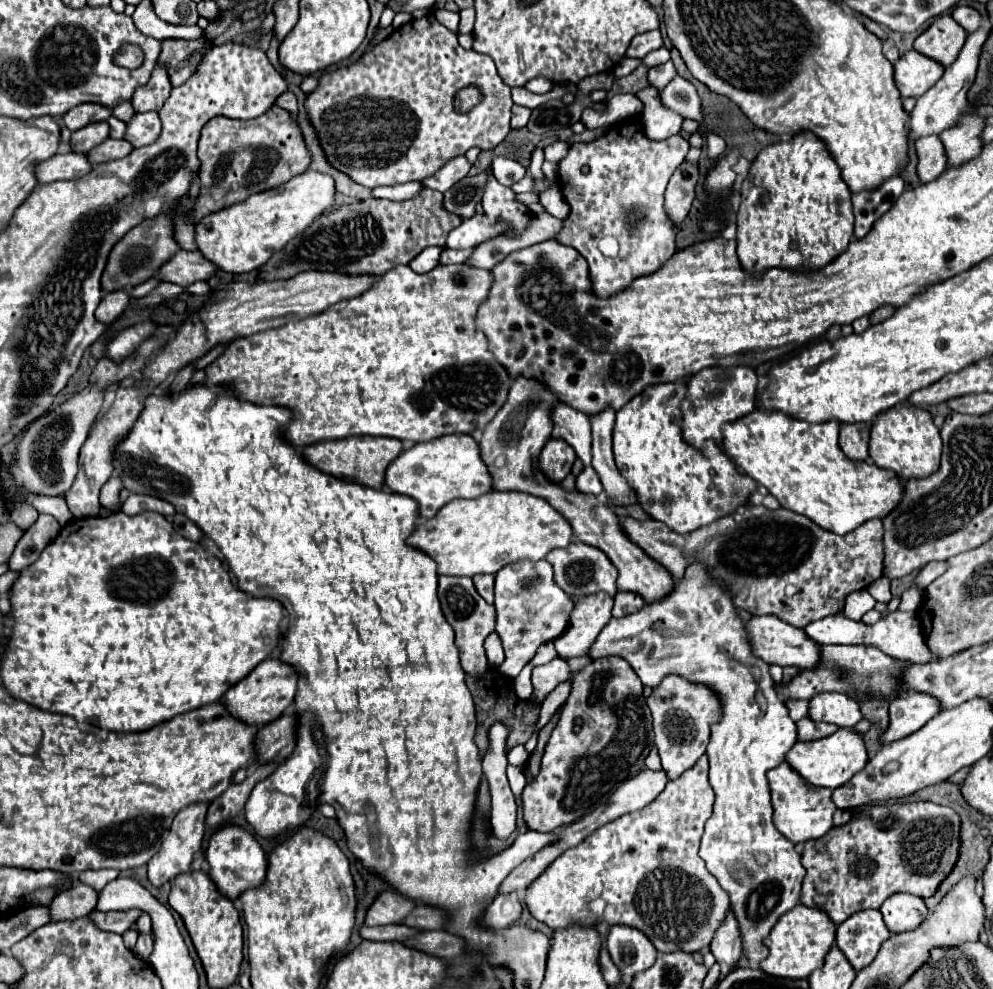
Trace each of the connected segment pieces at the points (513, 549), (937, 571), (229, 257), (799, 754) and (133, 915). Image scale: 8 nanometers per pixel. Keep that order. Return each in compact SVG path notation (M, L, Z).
M491 491L475 499L455 499L449 501L433 519L419 519L415 531L409 535L409 547L423 551L437 563L439 575L451 577L475 577L479 573L497 573L501 567L515 563L519 559L543 559L549 551L557 547L567 547L571 543L573 529L567 519L555 511L545 499L517 493L517 491Z
M933 561L933 563L929 563L927 567L923 567L921 569L921 573L917 575L917 579L915 579L915 587L927 587L929 583L933 583L939 575L943 575L945 571L947 571L947 563L945 561Z
M309 169L279 187L261 191L241 203L203 217L195 225L197 249L221 271L233 275L249 273L261 267L269 259L269 255L273 255L285 243L305 231L305 227L309 227L315 217L329 211L333 207L333 199L335 181L329 175Z
M839 729L831 737L817 739L817 741L797 741L785 755L785 763L793 767L807 783L815 787L827 787L837 789L843 783L847 783L855 773L859 773L867 763L867 749L863 743L863 737L855 733L853 729Z
M129 909L129 911L113 911L113 913L97 913L97 915L91 915L97 923L97 927L101 927L103 931L111 931L111 933L117 933L117 935L123 935L125 931L129 931L137 917L141 915L141 911L137 909Z

